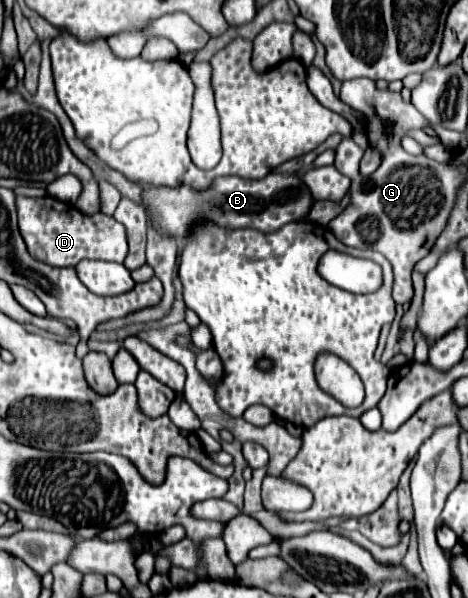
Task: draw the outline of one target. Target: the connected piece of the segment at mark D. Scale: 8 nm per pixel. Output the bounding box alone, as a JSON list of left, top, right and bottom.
[16,197,128,267]

